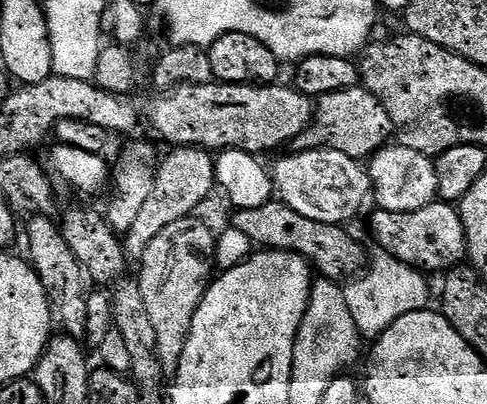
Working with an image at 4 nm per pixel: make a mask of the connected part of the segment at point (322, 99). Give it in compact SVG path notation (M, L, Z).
M359 86L317 97L314 118L292 141L292 148L294 152L307 152L309 148L340 150L340 154L348 154L348 158L362 162L385 148L391 136L388 110L384 110L376 94Z

